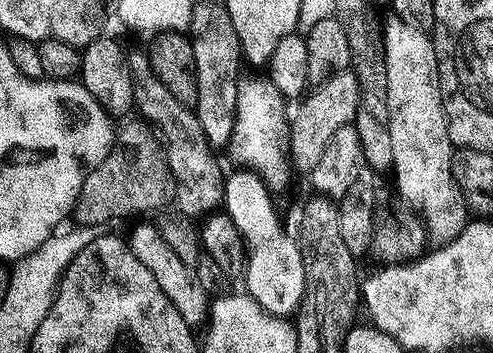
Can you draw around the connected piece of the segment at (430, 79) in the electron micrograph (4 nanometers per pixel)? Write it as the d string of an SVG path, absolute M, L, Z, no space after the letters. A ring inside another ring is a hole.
M391 17L383 27L381 46L387 71L391 175L395 177L397 191L404 203L419 209L425 219L431 245L440 247L457 238L465 228L467 205L452 177L455 146L446 127L432 38L413 24Z

